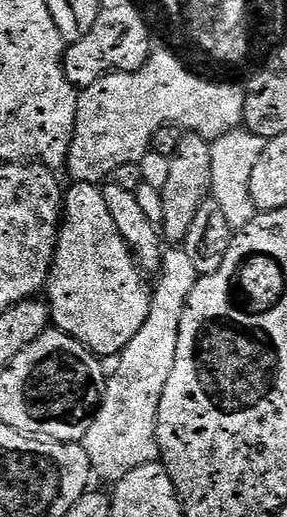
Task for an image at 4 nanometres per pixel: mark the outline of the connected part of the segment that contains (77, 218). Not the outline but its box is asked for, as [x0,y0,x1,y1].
[47,181,150,358]

